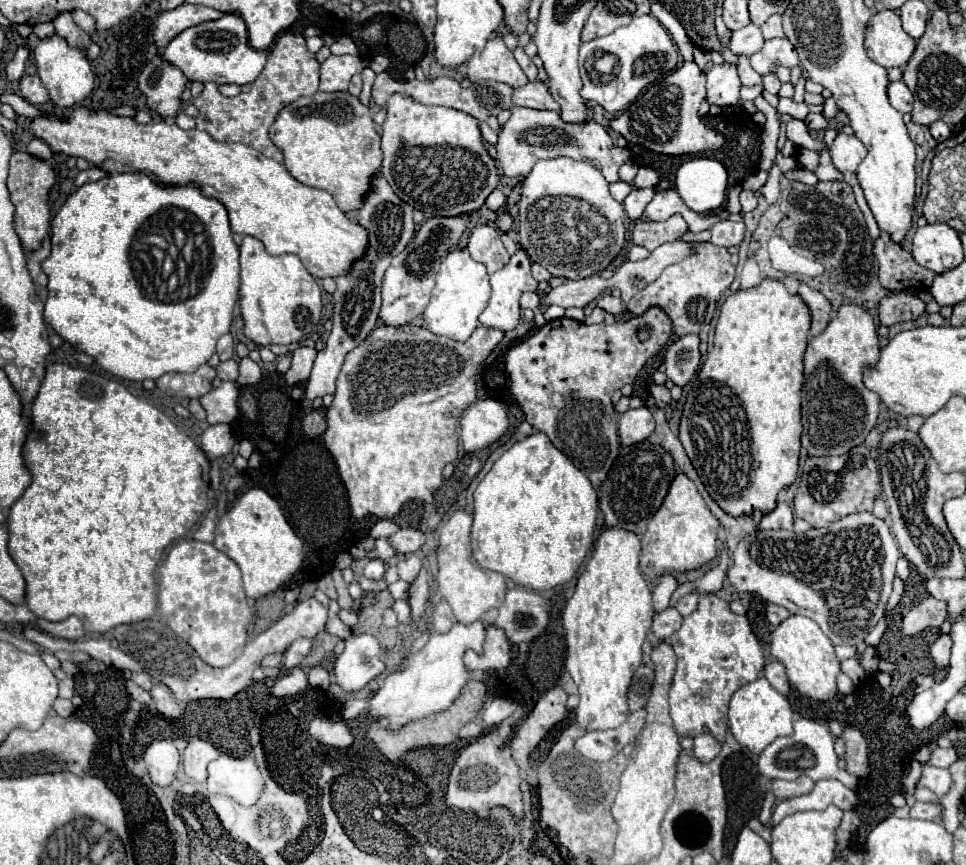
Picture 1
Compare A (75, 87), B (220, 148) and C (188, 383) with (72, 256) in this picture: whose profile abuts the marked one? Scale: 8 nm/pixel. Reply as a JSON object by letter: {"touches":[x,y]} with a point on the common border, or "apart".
{"A":"apart","B":{"touches":[181,186]},"C":{"touches":[181,372]}}

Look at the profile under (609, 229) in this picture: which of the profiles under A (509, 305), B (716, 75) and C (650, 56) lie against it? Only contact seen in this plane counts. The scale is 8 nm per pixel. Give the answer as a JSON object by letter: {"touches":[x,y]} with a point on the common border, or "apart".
{"A":{"touches":[527,254]},"B":"apart","C":"apart"}

